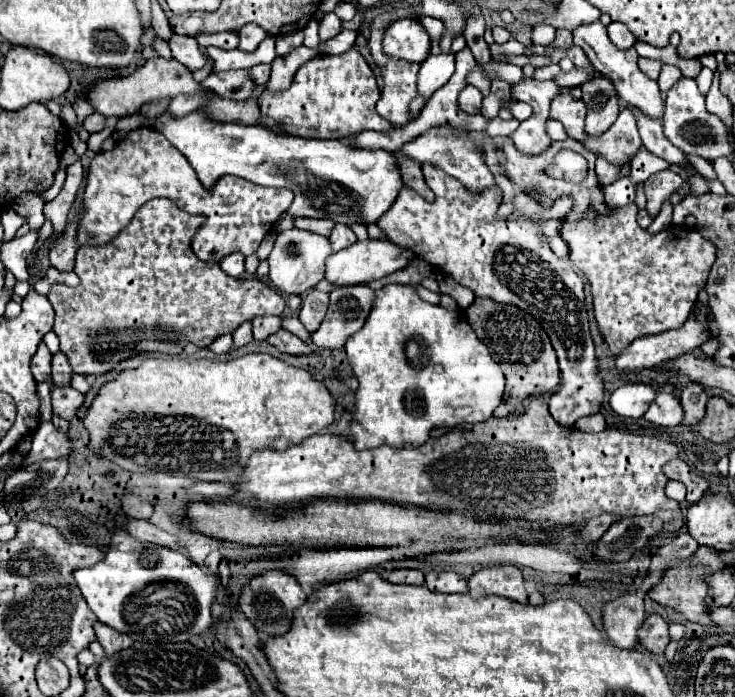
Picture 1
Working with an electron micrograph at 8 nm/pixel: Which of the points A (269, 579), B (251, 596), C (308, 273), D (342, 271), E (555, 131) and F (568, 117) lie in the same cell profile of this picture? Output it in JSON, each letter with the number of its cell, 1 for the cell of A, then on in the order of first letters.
{"A":1,"B":1,"C":2,"D":3,"E":4,"F":5}

